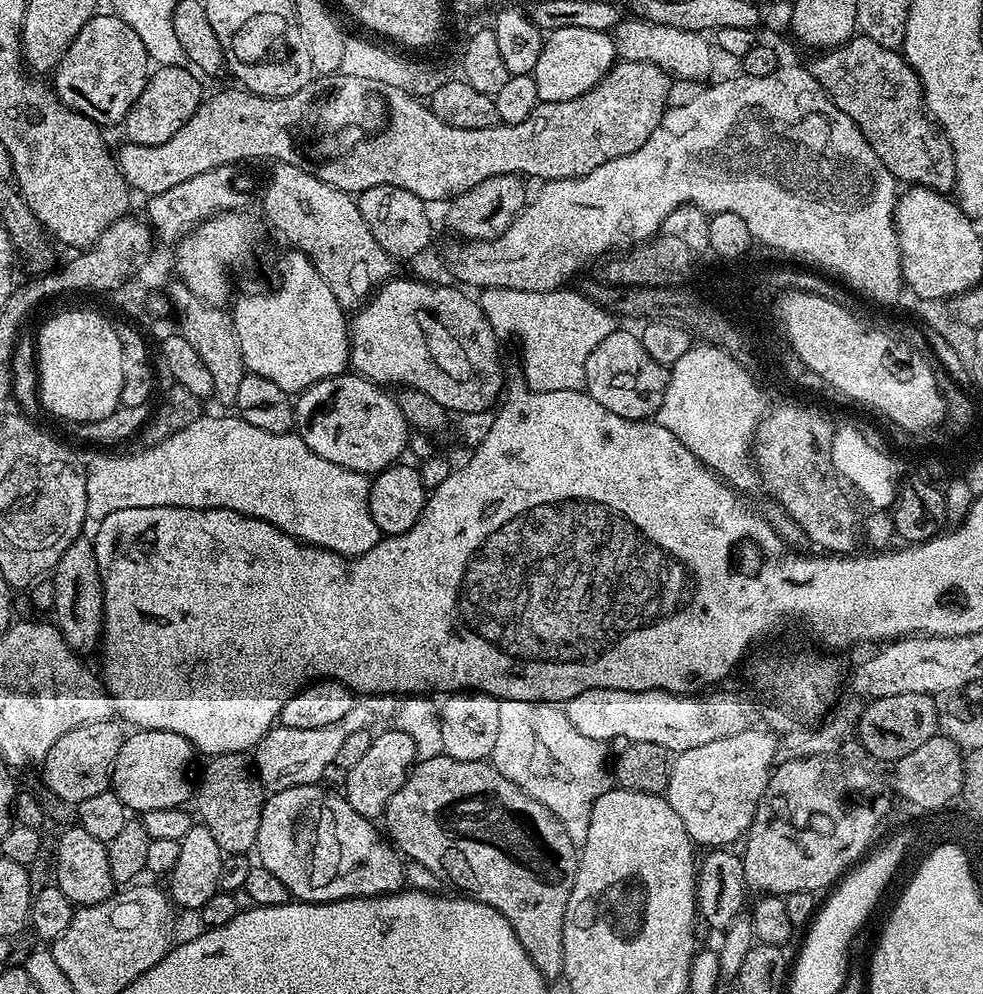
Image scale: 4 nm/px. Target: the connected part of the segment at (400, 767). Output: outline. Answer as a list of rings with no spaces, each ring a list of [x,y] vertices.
[[[380,730],[372,737],[370,750],[366,750],[365,756],[358,761],[353,768],[347,769],[342,787],[342,795],[358,814],[362,814],[368,820],[376,822],[381,819],[394,794],[404,785],[410,769],[417,763],[415,752],[415,740],[406,733],[397,730]]]

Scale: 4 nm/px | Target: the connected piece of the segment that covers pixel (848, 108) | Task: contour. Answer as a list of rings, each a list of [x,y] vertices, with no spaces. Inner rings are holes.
[[[857,34],[836,48],[821,51],[810,63],[813,78],[821,84],[824,92],[862,130],[866,142],[874,146],[874,154],[882,158],[886,170],[896,176],[897,181],[908,186],[933,188],[935,192],[951,193],[956,186],[956,163],[950,138],[941,130],[924,107],[924,88],[918,74],[897,49],[880,46],[870,38]]]

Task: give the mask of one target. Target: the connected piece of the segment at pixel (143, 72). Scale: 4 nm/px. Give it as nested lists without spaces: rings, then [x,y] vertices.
[[[107,15],[90,17],[86,26],[78,30],[74,42],[70,42],[70,50],[66,50],[62,62],[54,69],[54,91],[67,108],[81,112],[96,124],[120,126],[146,86],[150,59],[138,34],[122,18]]]

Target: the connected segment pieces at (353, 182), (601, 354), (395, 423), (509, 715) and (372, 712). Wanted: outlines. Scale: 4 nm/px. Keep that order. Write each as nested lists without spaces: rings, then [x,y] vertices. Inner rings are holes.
[[[620,60],[613,64],[612,69],[594,87],[586,90],[586,94],[582,94],[578,98],[570,98],[566,102],[539,103],[530,114],[530,118],[526,118],[522,122],[517,124],[501,124],[498,122],[494,127],[483,128],[482,130],[462,130],[461,128],[450,126],[442,118],[435,116],[431,107],[425,101],[423,104],[422,101],[418,100],[420,98],[417,98],[413,93],[404,92],[402,89],[394,89],[392,86],[386,86],[382,82],[374,82],[369,79],[316,76],[306,87],[298,90],[298,94],[290,94],[289,96],[274,98],[273,100],[268,96],[255,96],[253,92],[239,86],[231,86],[232,88],[224,88],[221,92],[214,93],[209,100],[207,97],[198,106],[198,110],[194,110],[190,122],[186,122],[186,126],[182,126],[182,130],[178,130],[178,134],[174,134],[174,138],[169,138],[168,141],[162,142],[158,146],[142,146],[141,144],[131,142],[125,143],[125,148],[118,152],[118,163],[120,165],[120,172],[126,178],[129,189],[135,190],[137,193],[140,191],[144,198],[151,198],[162,194],[166,190],[171,190],[172,187],[178,186],[178,182],[186,182],[186,178],[194,178],[197,174],[206,174],[206,170],[215,170],[218,166],[226,166],[227,164],[236,166],[239,165],[239,160],[264,160],[269,156],[269,161],[272,162],[279,162],[281,164],[297,163],[301,168],[307,168],[315,176],[322,178],[322,182],[326,182],[330,186],[334,186],[338,190],[349,194],[365,192],[370,190],[370,186],[389,184],[390,186],[402,186],[402,190],[410,190],[410,194],[414,194],[419,200],[425,202],[431,202],[431,200],[447,202],[452,197],[470,190],[470,186],[478,186],[478,182],[482,182],[486,178],[494,178],[498,174],[519,174],[525,178],[533,176],[536,182],[565,180],[566,178],[585,176],[590,174],[590,170],[598,170],[598,166],[602,166],[614,158],[622,158],[626,154],[634,154],[634,150],[638,150],[638,146],[642,146],[642,142],[646,142],[646,138],[650,138],[650,134],[654,134],[658,122],[662,122],[665,112],[668,111],[668,95],[670,94],[672,82],[673,77],[660,69],[657,64]]]
[[[613,330],[610,334],[606,334],[606,338],[602,338],[602,342],[598,342],[598,346],[594,346],[594,354],[590,354],[590,358],[586,358],[584,388],[588,395],[594,398],[594,402],[602,402],[602,406],[606,406],[606,410],[618,414],[618,418],[647,420],[655,417],[659,407],[662,406],[668,379],[669,369],[663,364],[654,362],[654,358],[650,358],[650,354],[646,354],[640,337],[635,331]]]
[[[345,374],[314,382],[314,386],[295,397],[294,431],[302,438],[302,442],[306,442],[306,446],[310,446],[310,450],[314,450],[314,454],[318,454],[318,458],[326,458],[326,462],[334,462],[334,466],[365,474],[383,472],[403,457],[400,455],[406,452],[410,444],[410,429],[406,418],[395,399],[384,392],[387,391],[381,385],[373,384],[359,374]]]
[[[502,700],[498,706],[498,739],[494,742],[490,762],[496,767],[498,774],[502,774],[502,778],[510,778],[510,782],[530,794],[530,798],[542,802],[546,810],[553,812],[558,822],[566,826],[566,834],[570,834],[570,838],[579,846],[586,842],[586,830],[590,826],[594,802],[598,802],[598,798],[602,798],[602,794],[606,794],[614,784],[608,748],[609,745],[605,742],[586,738],[570,722],[560,704]]]
[[[375,692],[369,696],[360,694],[353,699],[350,714],[346,714],[342,722],[334,722],[318,730],[273,726],[254,749],[256,777],[269,793],[290,790],[294,786],[320,784],[328,772],[328,767],[331,769],[335,765],[338,750],[344,745],[346,738],[363,728],[372,730],[392,722],[396,716],[397,705],[397,697],[386,692]],[[386,722],[387,724],[384,724]]]

